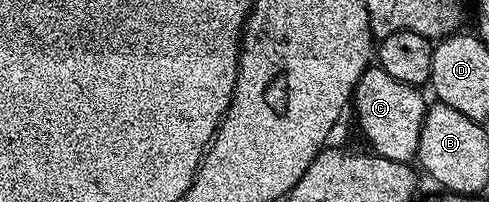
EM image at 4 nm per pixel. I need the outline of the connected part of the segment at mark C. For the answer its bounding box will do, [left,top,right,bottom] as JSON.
[354,64,426,163]

